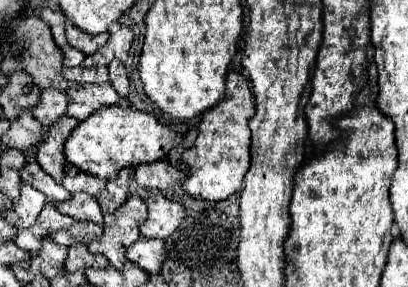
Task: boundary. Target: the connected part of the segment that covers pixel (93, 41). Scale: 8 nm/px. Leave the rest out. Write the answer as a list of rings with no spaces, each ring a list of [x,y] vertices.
[[[66,24],[66,38],[68,38],[70,46],[78,48],[84,54],[94,54],[100,46],[106,44],[108,36],[110,36],[108,32],[102,32],[102,34],[92,36],[92,34],[86,34],[86,32],[78,30],[74,24]]]

